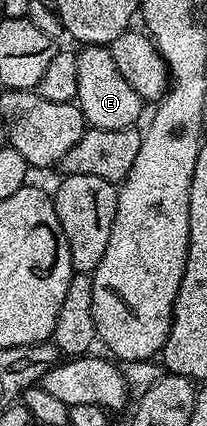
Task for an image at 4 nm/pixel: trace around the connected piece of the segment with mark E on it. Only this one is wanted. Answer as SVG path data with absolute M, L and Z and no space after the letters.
M84 45L76 51L76 60L78 93L75 102L84 115L85 124L98 129L136 127L146 103L138 93L134 93L134 89L130 89L126 77L118 73L118 65L114 65L111 50L104 45Z

